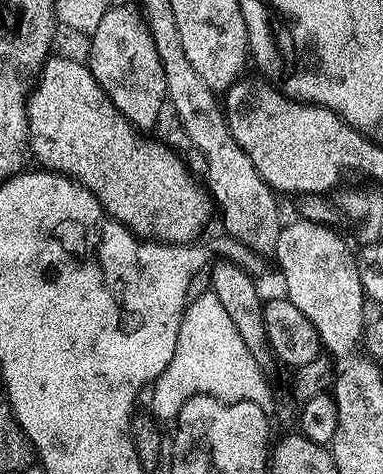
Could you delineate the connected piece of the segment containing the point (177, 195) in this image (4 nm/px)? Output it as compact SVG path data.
M51 56L47 58L46 63L43 64L40 73L36 78L36 85L31 89L28 101L26 103L26 119L28 120L28 128L30 129L30 141L28 143L29 149L39 158L41 165L51 172L64 174L68 178L73 178L75 182L81 182L82 185L87 186L96 196L96 200L106 209L107 214L111 218L115 218L121 226L126 226L138 235L143 240L153 240L156 242L164 242L167 244L190 244L195 241L194 238L202 230L202 225L206 222L206 202L208 206L208 194L201 185L197 186L192 182L193 177L185 168L185 163L178 157L175 151L171 150L169 146L163 144L161 141L153 140L148 142L142 140L143 138L130 125L125 117L117 109L110 100L108 100L105 92L100 88L97 80L92 76L89 65L85 61L77 62L74 58L57 58Z

